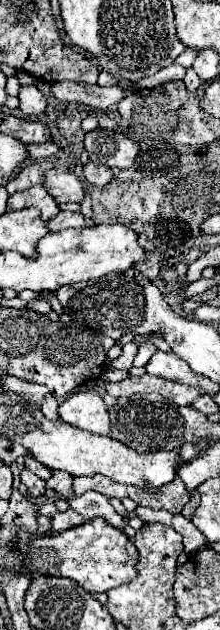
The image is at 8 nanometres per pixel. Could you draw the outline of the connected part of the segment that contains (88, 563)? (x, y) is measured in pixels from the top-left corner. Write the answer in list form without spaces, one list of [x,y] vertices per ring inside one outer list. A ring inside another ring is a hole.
[[[101,517],[87,521],[81,527],[75,527],[71,531],[51,533],[47,537],[35,537],[23,531],[19,533],[17,549],[23,553],[25,569],[31,575],[41,573],[41,575],[69,577],[77,581],[91,595],[105,593],[113,587],[129,583],[137,575],[135,571],[139,559],[137,547],[121,529],[115,529]]]

